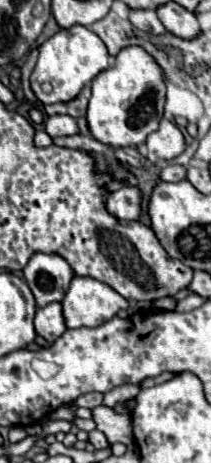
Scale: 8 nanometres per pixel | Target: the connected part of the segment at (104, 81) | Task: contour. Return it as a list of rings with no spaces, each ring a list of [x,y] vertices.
[[[129,45],[121,49],[113,57],[113,65],[105,71],[101,71],[93,81],[91,81],[91,99],[89,99],[89,109],[87,109],[87,123],[91,129],[91,135],[111,147],[137,147],[145,143],[147,135],[153,133],[163,117],[165,109],[165,75],[163,69],[157,65],[157,61],[139,45]]]

